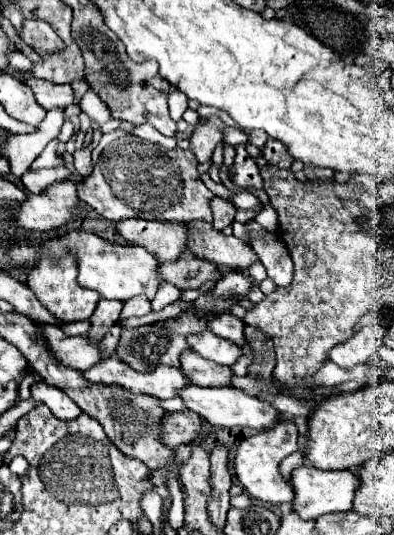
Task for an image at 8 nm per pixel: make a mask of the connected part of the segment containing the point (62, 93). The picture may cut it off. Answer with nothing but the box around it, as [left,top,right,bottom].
[25,79,79,111]

